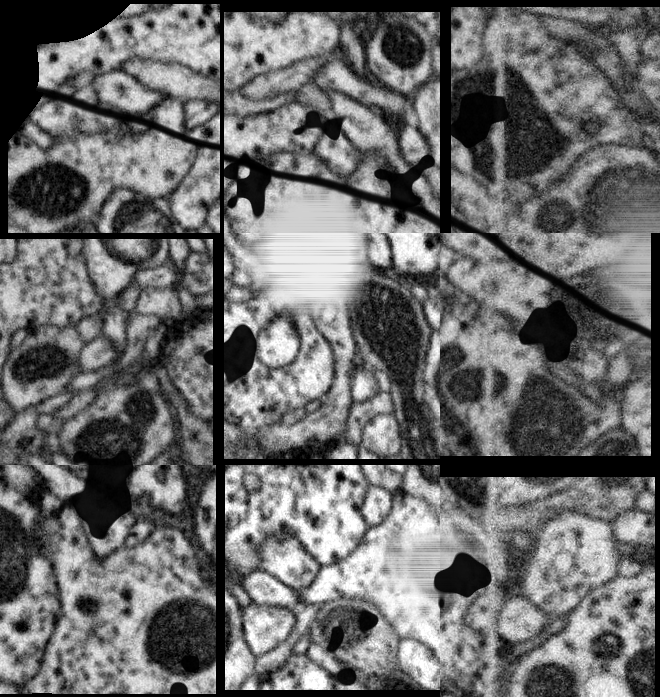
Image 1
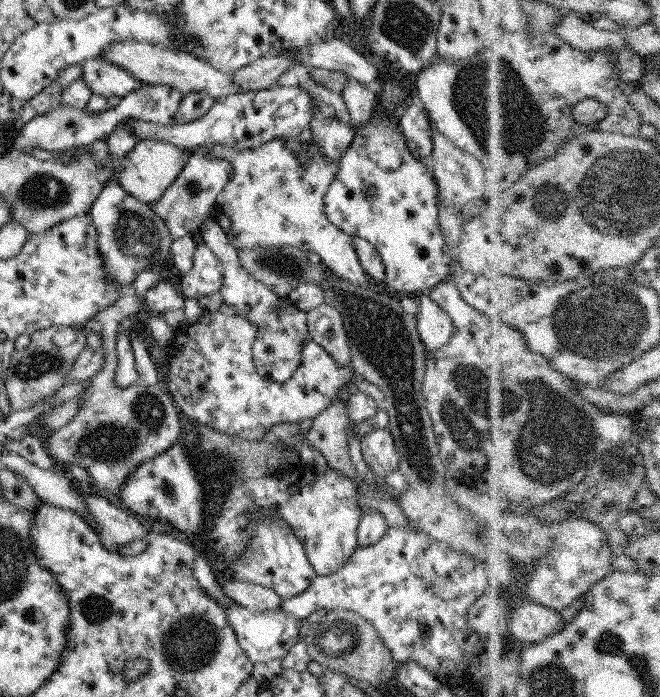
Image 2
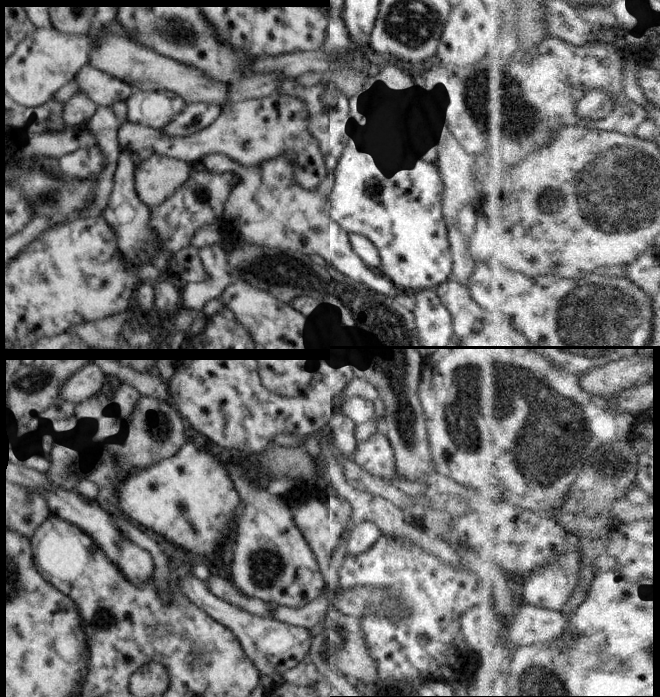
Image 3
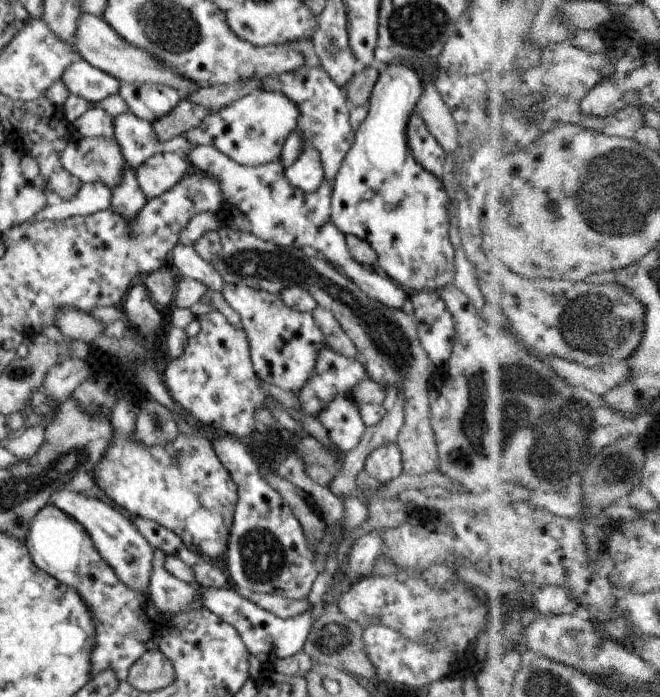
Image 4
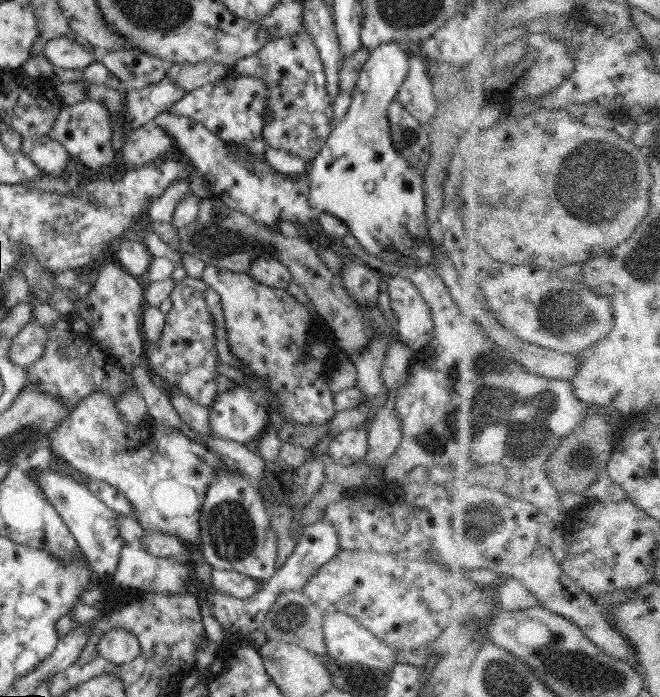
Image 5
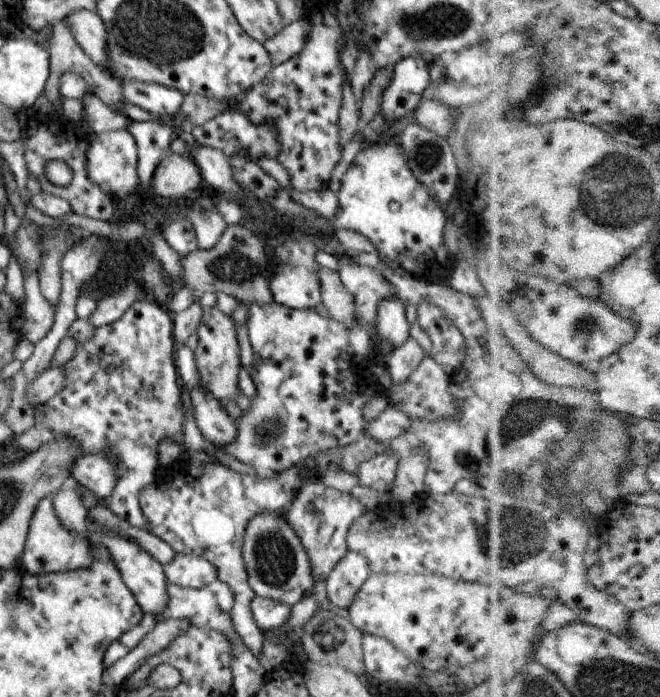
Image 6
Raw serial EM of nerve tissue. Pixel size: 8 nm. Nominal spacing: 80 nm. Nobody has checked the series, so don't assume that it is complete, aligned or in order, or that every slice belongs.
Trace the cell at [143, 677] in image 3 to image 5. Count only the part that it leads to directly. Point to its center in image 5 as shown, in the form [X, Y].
[119, 647]

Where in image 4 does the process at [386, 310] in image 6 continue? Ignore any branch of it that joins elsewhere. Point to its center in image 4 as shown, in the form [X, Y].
[257, 200]

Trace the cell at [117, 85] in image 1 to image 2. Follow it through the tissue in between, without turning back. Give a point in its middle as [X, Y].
[106, 80]

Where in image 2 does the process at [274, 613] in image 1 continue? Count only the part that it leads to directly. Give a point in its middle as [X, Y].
[266, 636]

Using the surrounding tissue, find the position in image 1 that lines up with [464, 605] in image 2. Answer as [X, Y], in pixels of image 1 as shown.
[461, 611]

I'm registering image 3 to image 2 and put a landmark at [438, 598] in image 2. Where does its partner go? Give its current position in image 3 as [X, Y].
[430, 596]

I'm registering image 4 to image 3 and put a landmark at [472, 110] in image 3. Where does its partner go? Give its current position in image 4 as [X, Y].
[472, 113]

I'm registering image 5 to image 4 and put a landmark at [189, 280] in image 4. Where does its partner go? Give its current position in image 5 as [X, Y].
[164, 252]

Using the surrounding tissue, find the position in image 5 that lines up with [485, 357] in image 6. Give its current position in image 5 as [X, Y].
[457, 342]

